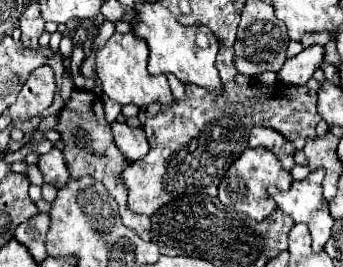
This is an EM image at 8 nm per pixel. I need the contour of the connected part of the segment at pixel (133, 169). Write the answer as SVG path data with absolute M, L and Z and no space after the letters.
M219 42L219 54L217 54L217 70L223 80L223 94L211 94L209 90L203 90L195 84L185 86L185 98L175 100L171 106L163 108L157 116L147 118L143 122L143 130L149 140L149 152L145 158L131 162L123 170L123 182L129 188L129 208L137 214L151 216L159 206L183 196L183 194L209 194L217 196L217 186L231 162L243 154L243 150L249 146L247 138L253 126L267 126L277 132L281 132L285 138L289 138L297 150L303 150L307 138L315 138L315 126L321 120L315 100L317 100L317 90L319 82L311 78L305 86L295 86L295 84L283 84L277 80L271 86L253 82L253 84L237 84L235 76L237 70L233 66L233 48L225 46Z

